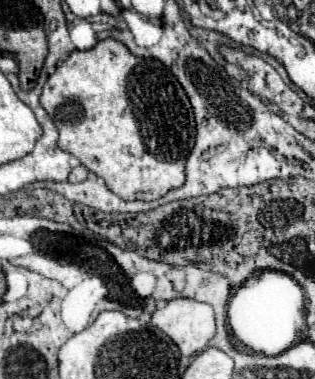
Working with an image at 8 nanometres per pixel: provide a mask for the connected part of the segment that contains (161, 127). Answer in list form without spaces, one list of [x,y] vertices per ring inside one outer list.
[[[106,38],[92,50],[72,52],[44,84],[40,104],[60,132],[58,146],[74,154],[70,158],[70,172],[76,166],[86,166],[104,178],[108,188],[122,200],[158,200],[186,182],[184,166],[194,148],[196,122],[184,88],[162,62],[138,58],[120,40]]]

